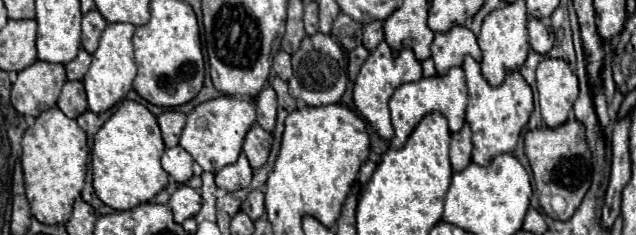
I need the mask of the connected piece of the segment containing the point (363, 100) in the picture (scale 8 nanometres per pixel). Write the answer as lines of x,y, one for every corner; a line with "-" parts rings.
386,42
378,44
378,48
368,56
364,66
360,68
360,74
354,82
354,104
358,112
372,124
372,128
378,132
380,138
390,140
394,136
394,128
390,122
390,110
388,100
394,94
394,90
404,82
418,82
422,78
422,66
416,60
414,52
410,48
404,48
396,58

